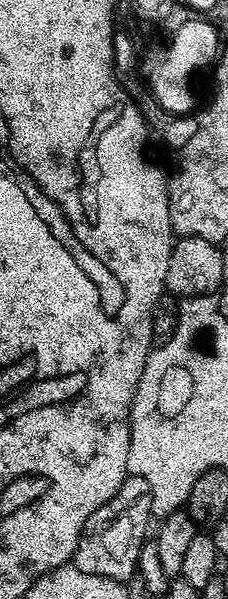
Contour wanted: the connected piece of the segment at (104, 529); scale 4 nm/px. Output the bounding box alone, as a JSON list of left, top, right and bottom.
[72,476,154,582]

